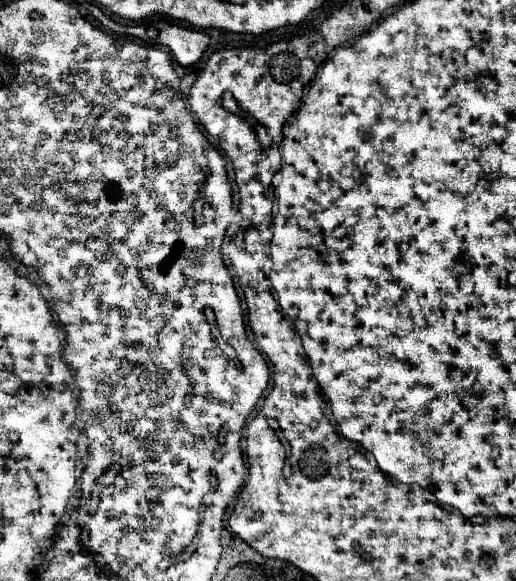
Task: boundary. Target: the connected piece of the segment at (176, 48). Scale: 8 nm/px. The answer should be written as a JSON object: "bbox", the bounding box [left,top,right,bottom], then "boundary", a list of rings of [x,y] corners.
{"bbox":[157,23,209,67],"boundary":[[[159,23],[157,43],[169,47],[175,59],[187,67],[201,59],[203,51],[209,45],[209,35],[203,31],[185,29],[185,27],[171,25],[171,23]]]}

